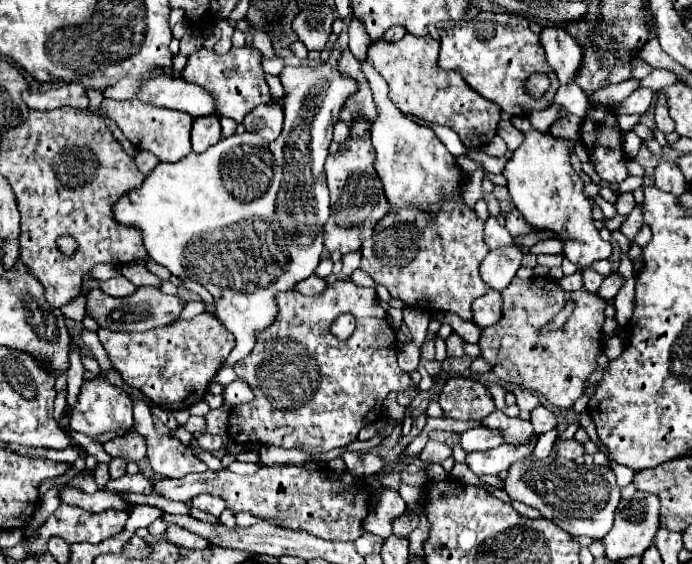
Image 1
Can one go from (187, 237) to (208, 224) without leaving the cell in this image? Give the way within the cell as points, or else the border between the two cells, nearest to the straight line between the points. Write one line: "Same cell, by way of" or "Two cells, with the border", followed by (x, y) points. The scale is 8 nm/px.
Same cell, by way of (195, 225)

